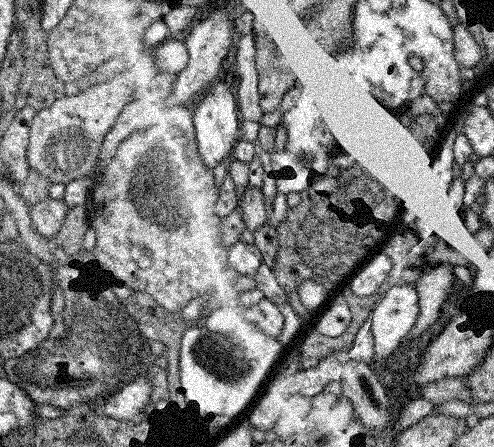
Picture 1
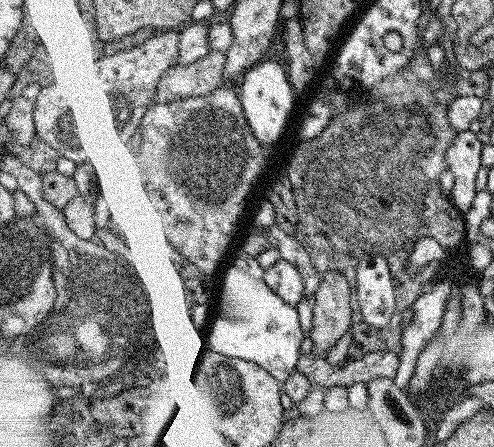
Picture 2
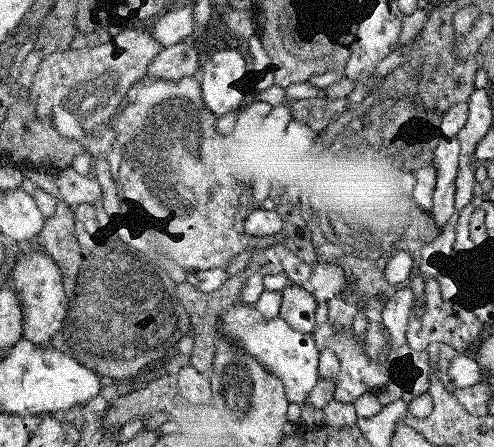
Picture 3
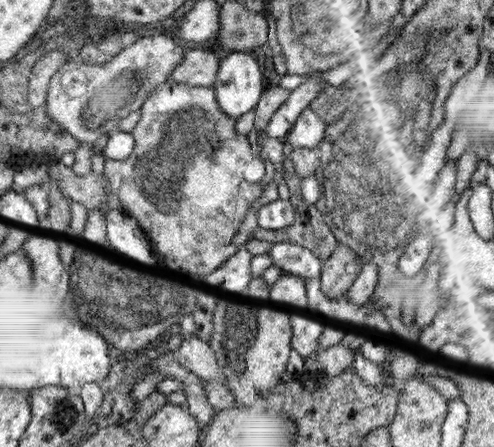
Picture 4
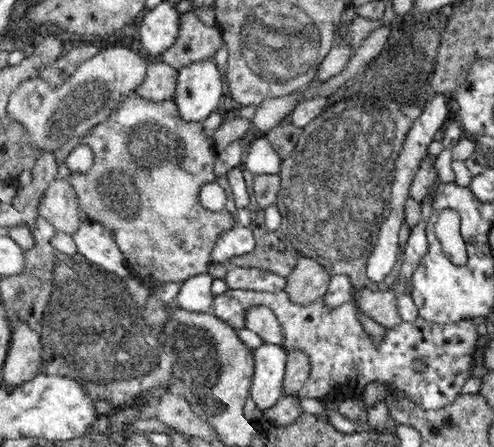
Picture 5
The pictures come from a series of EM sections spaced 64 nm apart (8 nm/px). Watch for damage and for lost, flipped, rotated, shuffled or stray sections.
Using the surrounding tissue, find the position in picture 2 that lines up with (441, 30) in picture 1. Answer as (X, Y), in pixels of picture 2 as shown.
(417, 6)

